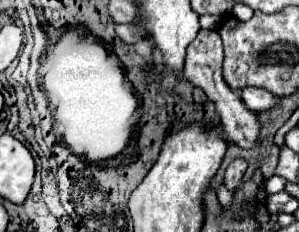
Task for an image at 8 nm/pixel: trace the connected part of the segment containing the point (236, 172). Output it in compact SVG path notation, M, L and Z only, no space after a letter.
M235 158L235 160L227 166L227 170L225 170L223 184L225 184L229 190L235 190L235 188L239 186L245 170L247 170L247 162L245 162L243 158Z

